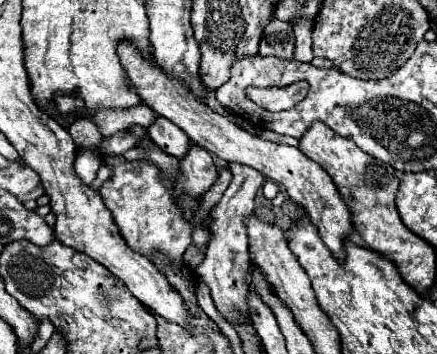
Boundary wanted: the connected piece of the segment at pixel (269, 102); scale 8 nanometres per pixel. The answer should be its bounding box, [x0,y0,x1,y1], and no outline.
[246,82,308,112]

